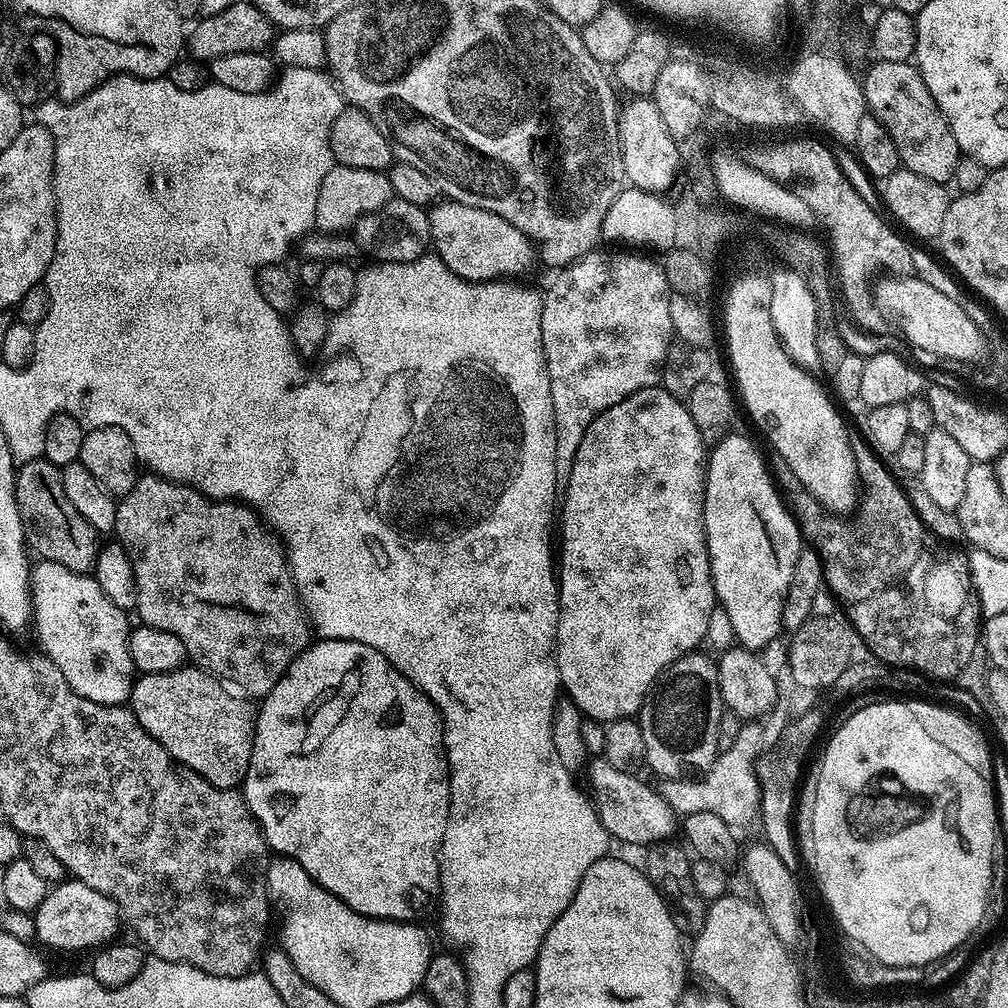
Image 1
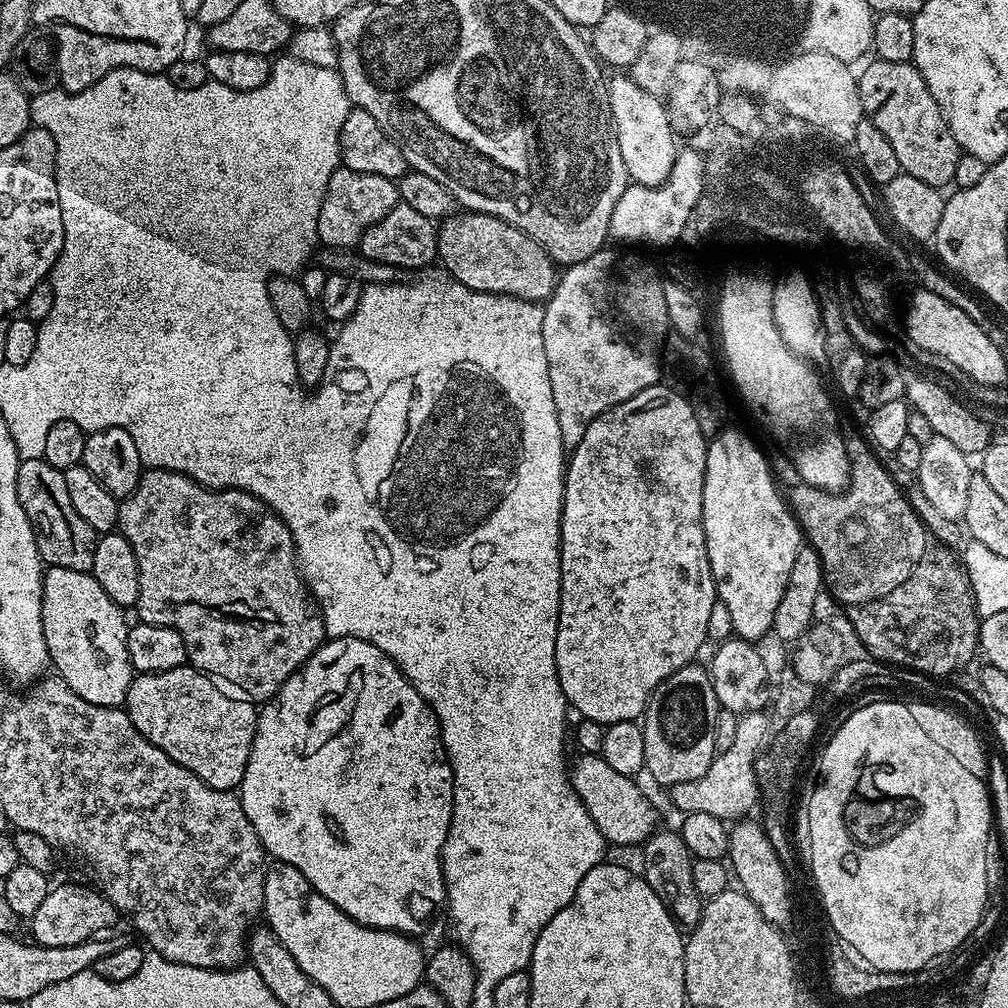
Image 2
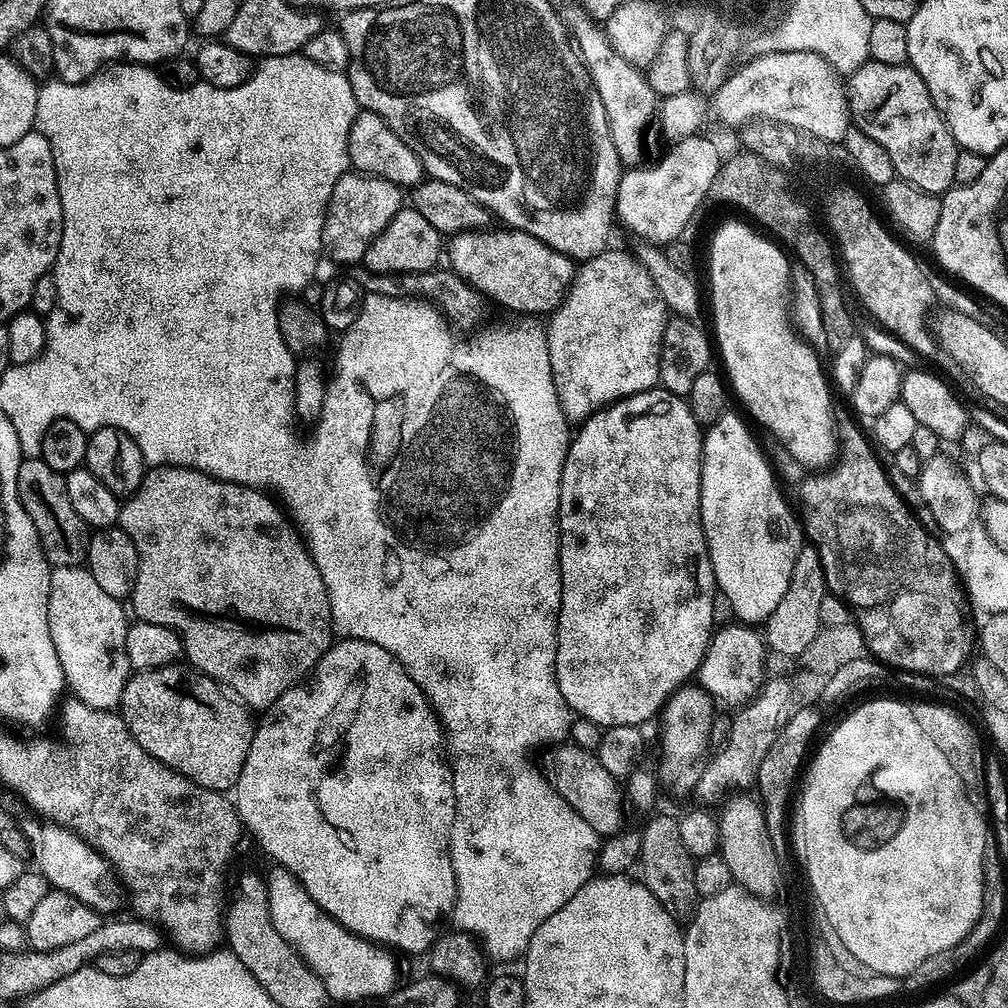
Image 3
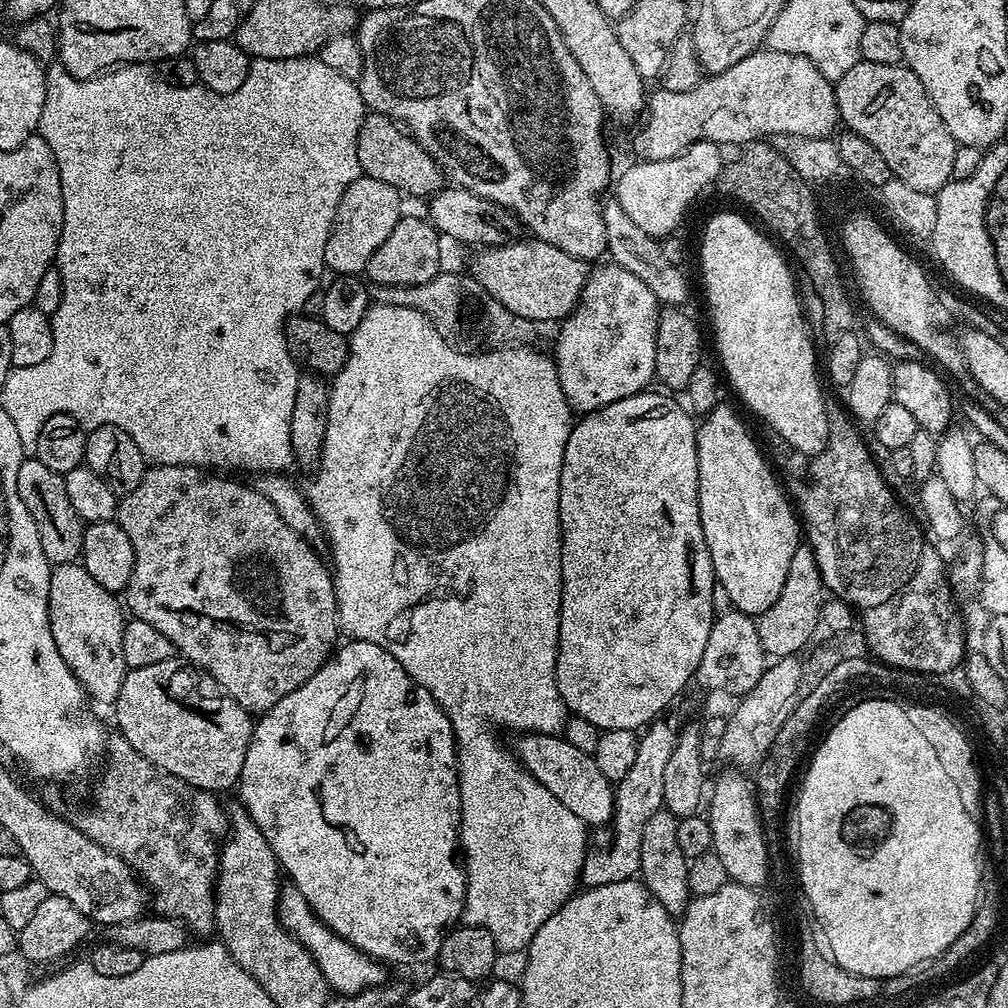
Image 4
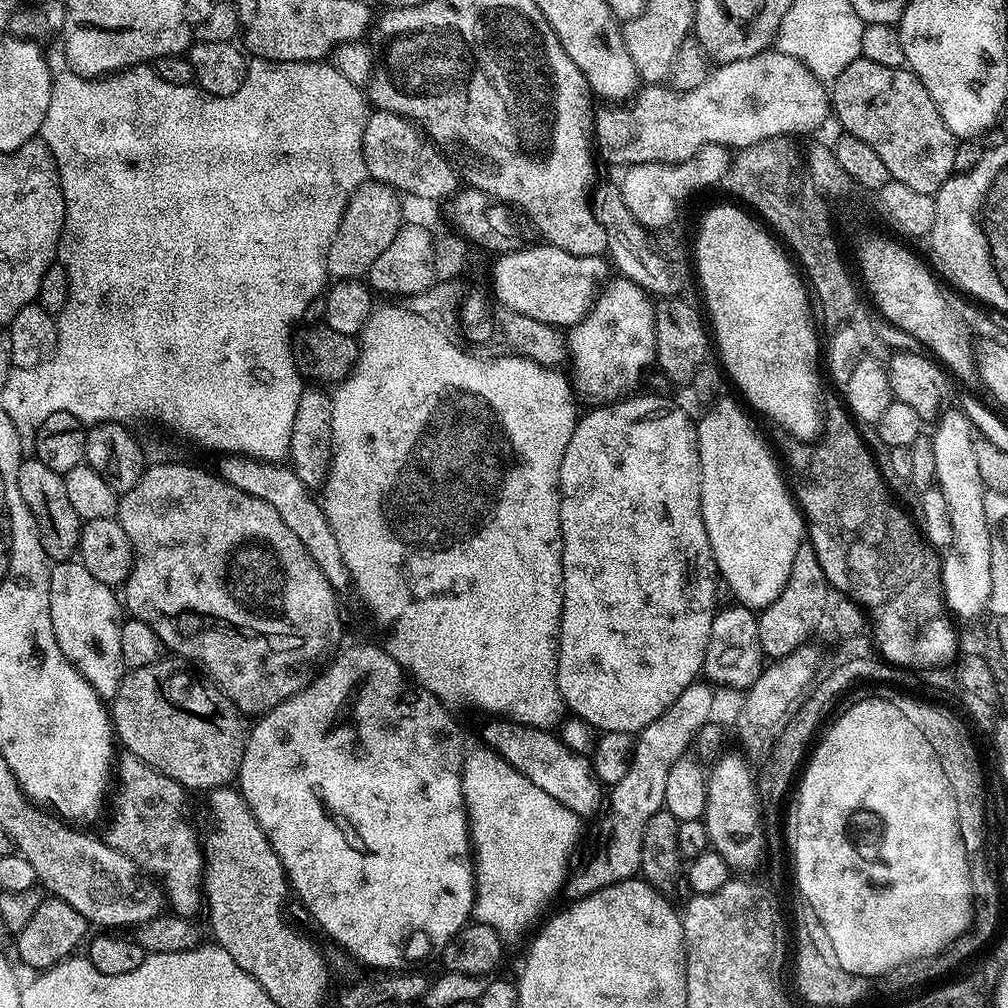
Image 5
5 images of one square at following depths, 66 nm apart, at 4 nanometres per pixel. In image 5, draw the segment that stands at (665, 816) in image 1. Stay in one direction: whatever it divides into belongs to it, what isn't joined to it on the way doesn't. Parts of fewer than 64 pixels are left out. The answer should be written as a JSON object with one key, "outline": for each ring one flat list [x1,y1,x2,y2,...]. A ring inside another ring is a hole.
{"outline":[[488,718,480,736,489,744,491,751,518,773,530,778,538,790,550,794,566,806,575,816,595,817,602,808,602,785,592,773,592,761,587,755,571,752,562,740,551,731,533,728,530,724,517,724,507,718],[552,735,552,736,551,736],[597,811,597,812,596,812],[596,812,596,813,595,813]]}

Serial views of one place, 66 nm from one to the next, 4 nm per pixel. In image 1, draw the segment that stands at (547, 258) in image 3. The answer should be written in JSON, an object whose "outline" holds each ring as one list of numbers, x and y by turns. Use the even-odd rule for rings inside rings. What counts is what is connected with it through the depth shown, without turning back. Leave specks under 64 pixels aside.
{"outline":[[458,198,442,200,433,203,427,209,428,221,432,231,432,244,434,245,435,255,439,256,442,263,454,274,458,274,463,280,514,278,517,277,514,275,518,272,526,271,531,266,532,260,534,264,534,245,527,236,522,234,522,230,518,230,518,226,506,222,506,218,502,218,490,210,482,210,478,206,464,204]]}

